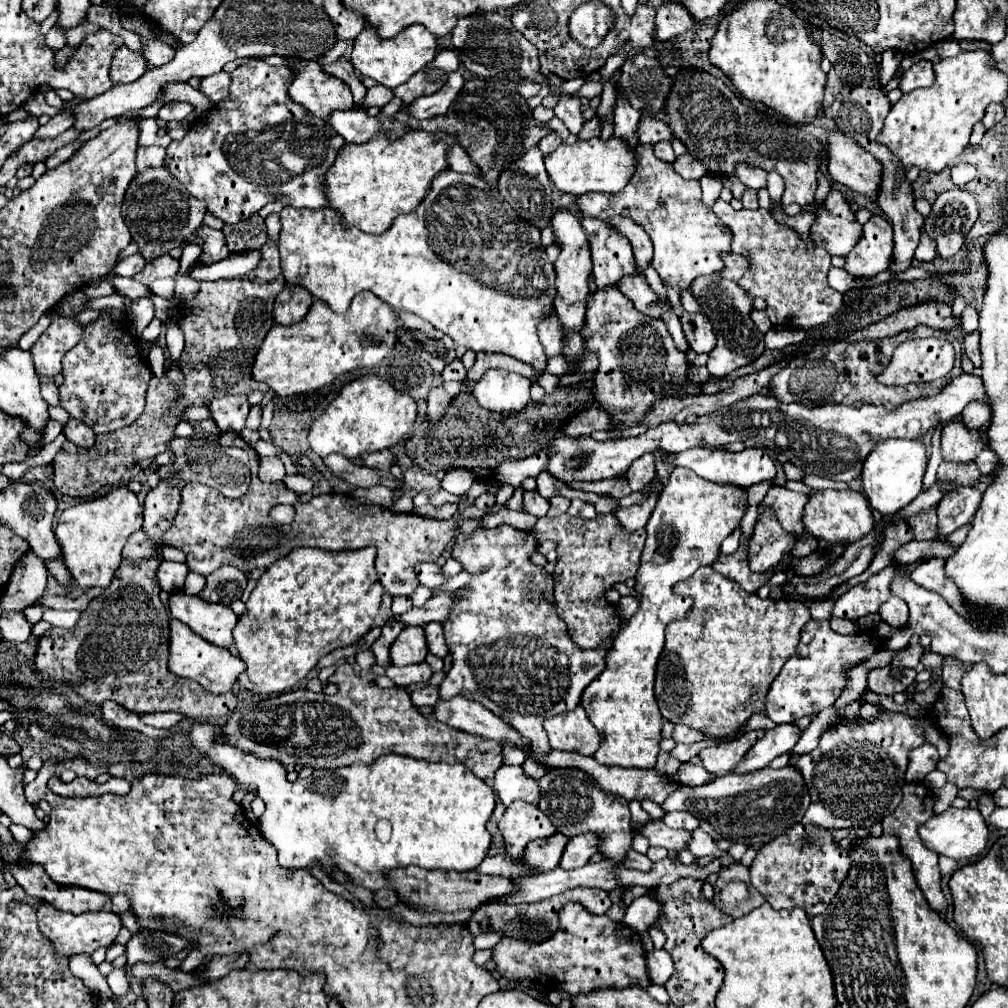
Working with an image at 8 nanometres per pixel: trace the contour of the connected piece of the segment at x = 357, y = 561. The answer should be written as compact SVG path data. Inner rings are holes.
M296 548L288 556L276 560L262 578L246 602L246 612L234 626L234 644L238 656L246 662L246 678L252 686L246 686L254 694L278 696L294 688L316 662L336 648L346 648L362 640L372 628L382 602L382 584L374 570L376 548L360 548L352 552L324 552L320 548Z

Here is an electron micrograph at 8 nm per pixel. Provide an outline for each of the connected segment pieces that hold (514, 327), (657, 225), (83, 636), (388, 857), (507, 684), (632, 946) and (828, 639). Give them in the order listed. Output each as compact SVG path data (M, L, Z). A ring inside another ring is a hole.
M446 170L442 172L434 182L432 182L432 190L426 196L424 204L420 204L416 208L416 212L412 212L410 216L398 216L394 220L394 224L388 228L388 232L384 234L364 234L358 228L342 228L342 218L332 208L322 208L322 210L306 210L306 208L284 208L280 212L280 220L282 220L282 230L280 230L280 258L282 258L282 274L286 280L286 288L304 288L306 292L312 294L312 298L318 298L322 302L326 302L334 312L342 314L344 310L348 310L348 304L352 302L352 298L358 292L364 290L372 290L376 296L380 296L384 302L388 302L392 308L396 310L406 310L412 314L418 314L420 318L428 320L432 326L436 326L438 330L442 330L444 334L448 334L456 346L468 346L472 350L484 350L484 352L502 352L508 356L514 356L522 362L532 364L538 370L544 370L546 366L546 354L542 344L538 342L536 336L536 324L552 310L552 300L556 296L556 288L554 288L554 266L548 262L544 248L540 246L540 230L530 226L512 210L512 206L504 200L496 200L494 192L488 192L490 184L486 184L484 180L476 178L476 176L464 176L460 172L452 172Z
M640 144L636 148L638 168L624 190L618 194L606 192L586 192L578 198L578 208L584 216L592 218L612 218L628 216L640 224L654 244L652 266L660 274L666 286L676 290L688 288L698 276L714 274L724 268L720 254L730 252L732 232L708 210L700 200L700 182L684 180L674 172L672 164L666 164L654 156L650 144Z
M162 556L136 564L122 560L110 586L90 602L74 628L50 628L40 638L36 670L52 680L72 684L82 698L98 706L110 698L136 714L172 710L194 720L230 716L238 704L232 692L212 694L200 684L172 674L166 666L170 618L158 598L156 570L160 560Z
M194 722L188 730L190 744L204 752L218 768L230 774L238 784L256 788L258 796L266 804L266 812L260 818L260 830L264 838L278 850L278 864L284 868L302 868L320 860L326 874L332 866L340 868L352 878L352 884L360 884L368 890L378 890L386 886L382 878L384 870L404 868L404 866L420 866L428 870L474 870L490 848L490 832L486 830L486 822L496 806L494 790L472 776L464 764L432 764L424 760L414 760L408 756L380 756L372 764L352 764L336 770L322 772L320 778L308 776L296 782L288 782L286 768L276 760L260 760L258 756L250 756L250 752L240 752L236 744L228 744L224 740L224 726L212 722ZM378 820L390 820L392 833L390 840L381 842L375 826Z
M500 524L492 530L476 530L470 536L458 536L458 542L452 548L452 558L456 558L474 578L468 588L462 590L460 600L444 622L444 638L452 654L452 668L440 684L440 698L450 700L454 696L464 696L480 702L506 724L512 724L512 728L516 728L516 732L532 744L528 758L540 764L536 756L552 750L542 722L548 716L568 712L580 704L584 688L604 670L604 656L610 644L606 642L596 650L582 650L572 644L566 624L558 618L554 608L552 578L546 576L542 566L534 566L530 562L536 546L538 540L530 530L518 530L508 524Z
M576 900L564 904L564 908L558 912L558 918L560 930L546 942L532 944L500 940L492 954L492 960L498 966L498 974L510 980L538 980L548 990L566 990L574 996L600 988L648 988L652 984L646 970L646 952L642 948L640 934L628 928L624 922L614 922L606 914L596 916Z
M810 620L802 628L800 644L794 656L784 664L784 668L772 682L766 698L766 716L776 724L790 724L832 706L846 686L844 668L860 662L862 658L870 658L876 650L876 642L868 634L856 632L850 636L842 636L832 632L828 620Z

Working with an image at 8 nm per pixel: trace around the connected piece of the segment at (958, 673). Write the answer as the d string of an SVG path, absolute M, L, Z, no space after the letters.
M946 658L944 660L944 666L942 666L942 684L946 688L952 688L952 690L960 690L960 680L962 680L962 662L956 662L954 658Z

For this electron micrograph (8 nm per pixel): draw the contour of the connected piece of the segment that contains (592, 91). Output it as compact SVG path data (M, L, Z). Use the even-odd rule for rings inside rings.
M600 79L598 82L586 82L574 95L578 96L578 98L586 97L591 99L595 96L601 95L602 91L603 80Z

